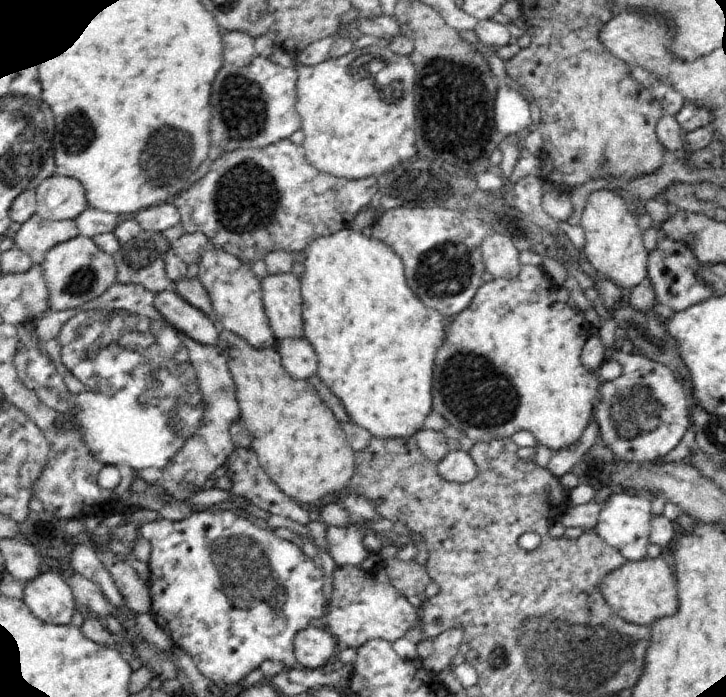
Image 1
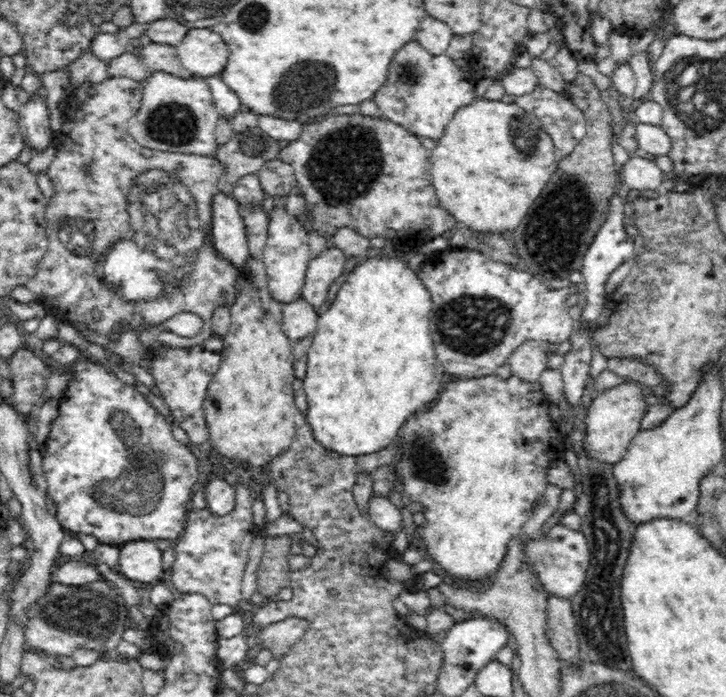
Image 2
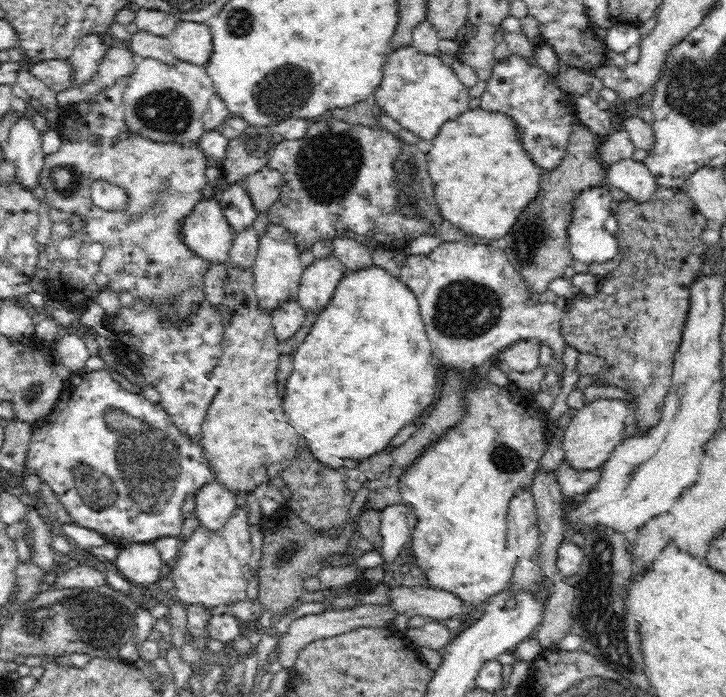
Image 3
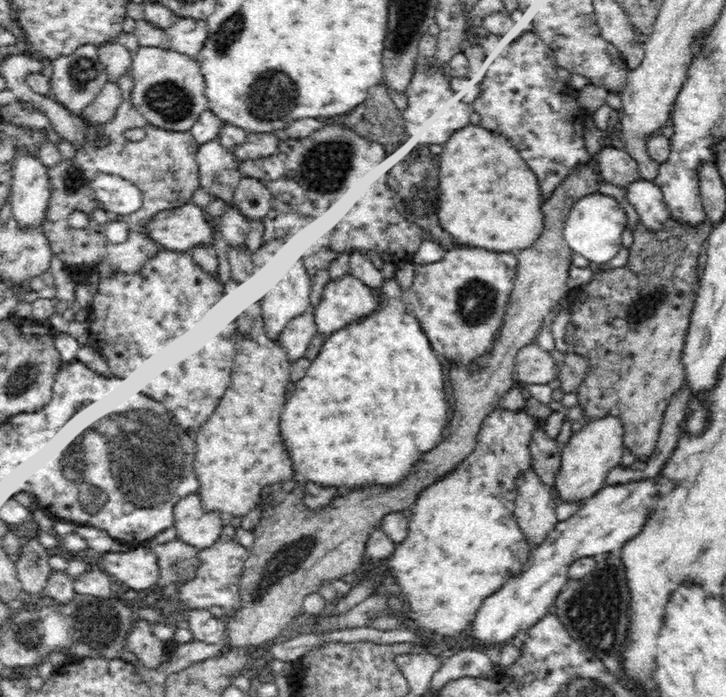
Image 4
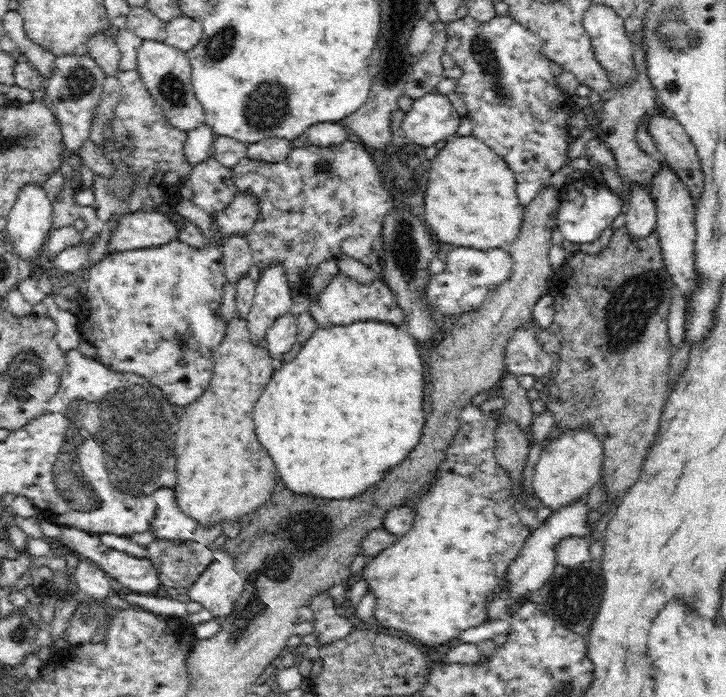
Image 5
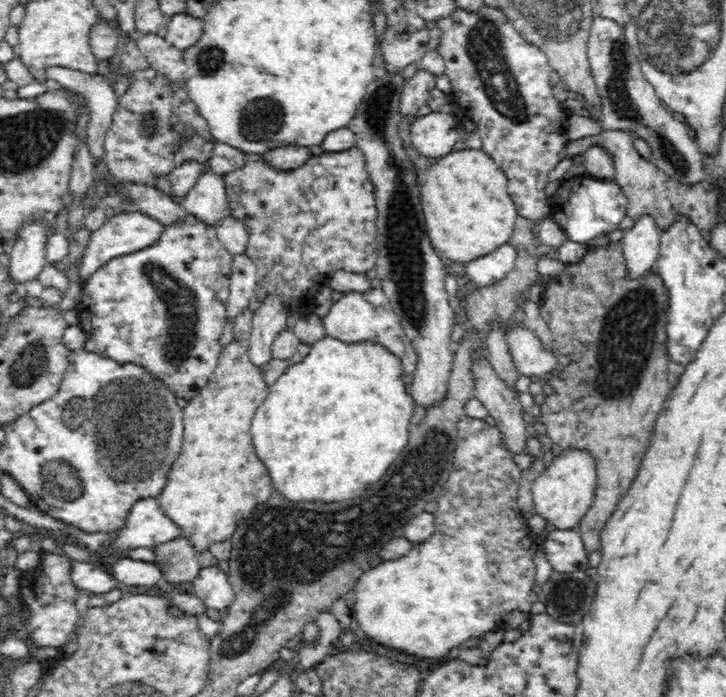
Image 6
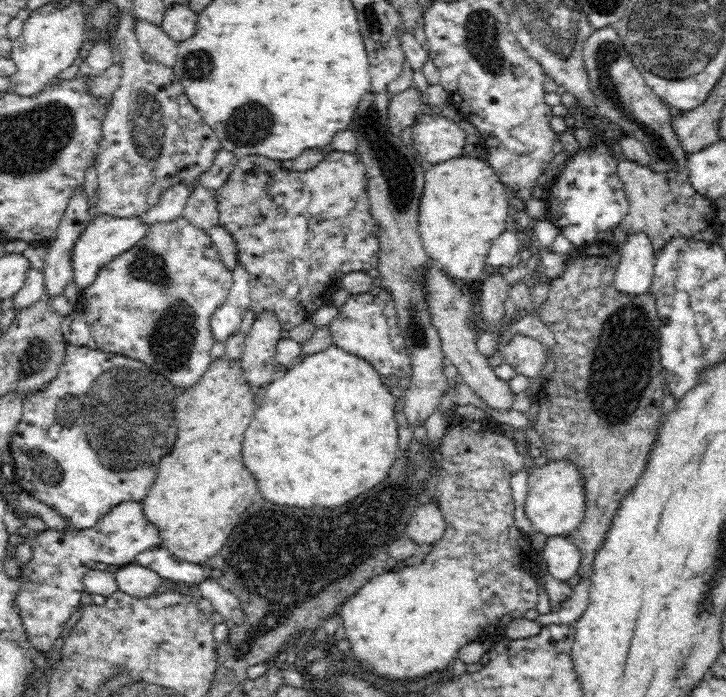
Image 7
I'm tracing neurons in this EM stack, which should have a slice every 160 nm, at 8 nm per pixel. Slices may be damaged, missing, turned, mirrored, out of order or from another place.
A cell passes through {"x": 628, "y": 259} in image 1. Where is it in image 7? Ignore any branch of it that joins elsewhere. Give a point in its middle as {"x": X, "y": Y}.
{"x": 556, "y": 503}

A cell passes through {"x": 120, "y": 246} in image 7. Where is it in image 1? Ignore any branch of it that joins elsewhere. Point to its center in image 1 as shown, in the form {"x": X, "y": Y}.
{"x": 182, "y": 316}

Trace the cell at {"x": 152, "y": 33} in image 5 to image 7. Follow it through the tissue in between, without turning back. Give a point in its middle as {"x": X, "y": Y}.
{"x": 148, "y": 4}

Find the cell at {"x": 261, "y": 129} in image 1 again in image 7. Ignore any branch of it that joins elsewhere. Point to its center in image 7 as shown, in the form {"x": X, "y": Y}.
{"x": 435, "y": 139}

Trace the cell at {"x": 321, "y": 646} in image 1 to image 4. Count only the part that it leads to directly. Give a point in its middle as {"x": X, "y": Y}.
{"x": 138, "y": 569}

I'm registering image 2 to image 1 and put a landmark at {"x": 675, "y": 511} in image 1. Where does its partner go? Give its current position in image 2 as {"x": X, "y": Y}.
{"x": 520, "y": 663}

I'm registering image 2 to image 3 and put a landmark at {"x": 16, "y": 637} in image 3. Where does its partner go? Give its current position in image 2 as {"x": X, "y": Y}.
{"x": 10, "y": 634}

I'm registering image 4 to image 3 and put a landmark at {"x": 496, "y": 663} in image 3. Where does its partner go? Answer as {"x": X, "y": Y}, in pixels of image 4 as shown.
{"x": 493, "y": 663}

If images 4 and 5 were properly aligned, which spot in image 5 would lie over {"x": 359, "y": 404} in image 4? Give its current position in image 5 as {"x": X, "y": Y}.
{"x": 345, "y": 390}

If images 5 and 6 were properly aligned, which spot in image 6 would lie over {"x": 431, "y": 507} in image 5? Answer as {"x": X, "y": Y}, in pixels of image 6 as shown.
{"x": 435, "y": 511}

